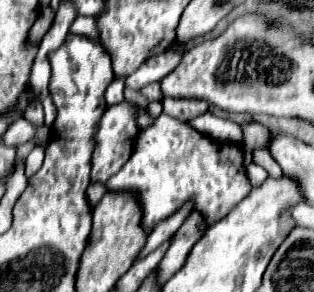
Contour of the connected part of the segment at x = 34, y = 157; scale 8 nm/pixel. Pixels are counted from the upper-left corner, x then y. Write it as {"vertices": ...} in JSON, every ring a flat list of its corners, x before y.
{"vertices":[[36,146,27,156,25,163,25,174,27,178,34,175,42,166,45,157,45,150]]}

